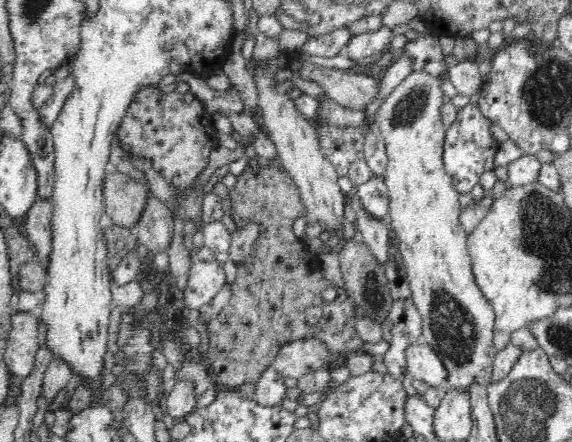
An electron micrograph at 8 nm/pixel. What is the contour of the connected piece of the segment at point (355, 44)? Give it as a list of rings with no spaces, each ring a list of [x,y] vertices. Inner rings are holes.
[[[383,25],[378,32],[354,35],[346,46],[347,56],[352,60],[370,58],[386,50],[391,39],[392,31]]]

